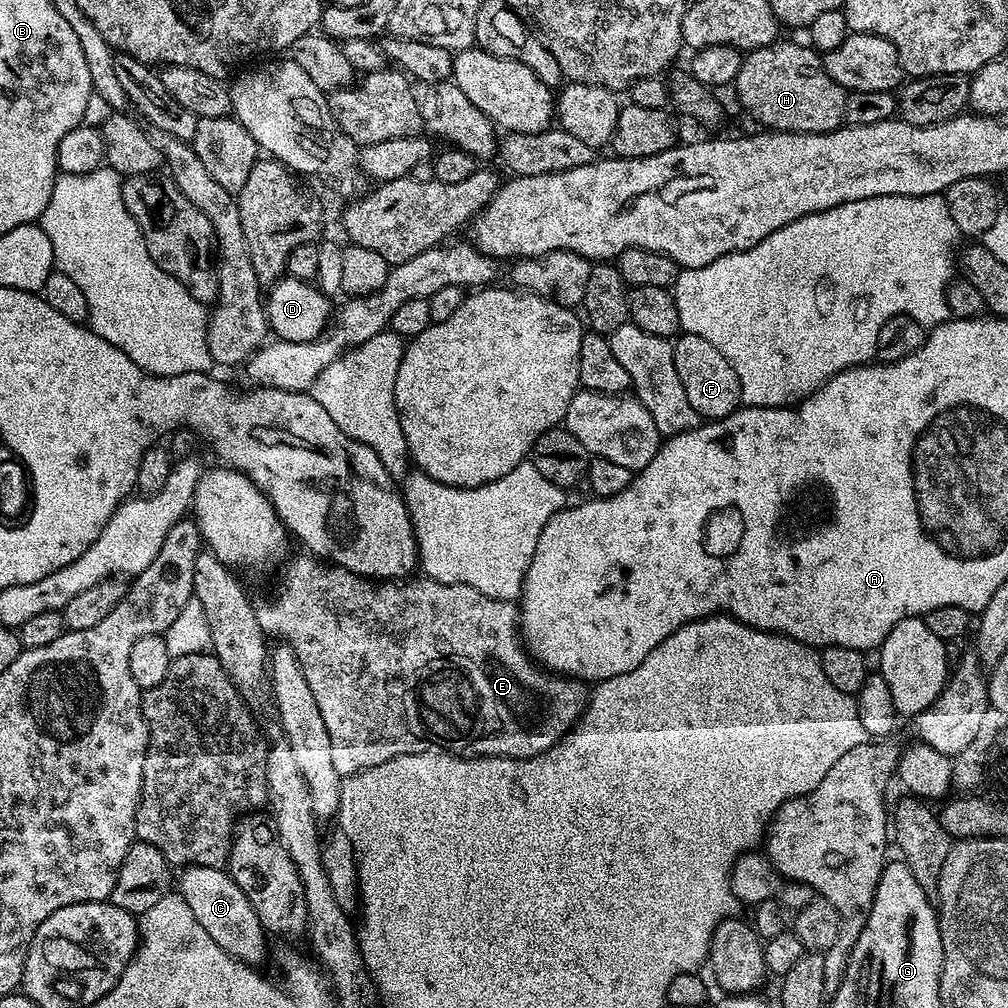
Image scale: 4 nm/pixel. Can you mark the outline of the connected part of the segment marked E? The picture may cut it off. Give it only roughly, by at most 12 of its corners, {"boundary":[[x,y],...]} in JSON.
{"boundary":[[311,554],[257,603],[342,778],[543,756],[588,707],[513,601]]}

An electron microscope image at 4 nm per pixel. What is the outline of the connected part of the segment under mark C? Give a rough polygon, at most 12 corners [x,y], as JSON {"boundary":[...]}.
{"boundary":[[185,867],[178,894],[243,964],[268,956],[266,929],[224,868]]}

